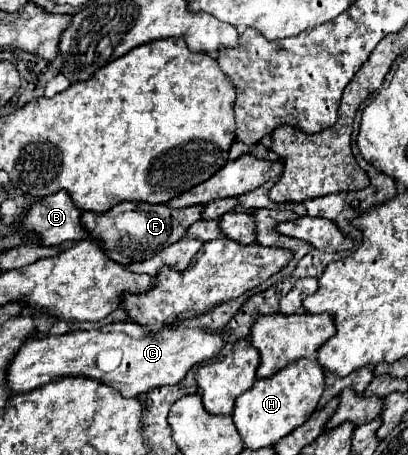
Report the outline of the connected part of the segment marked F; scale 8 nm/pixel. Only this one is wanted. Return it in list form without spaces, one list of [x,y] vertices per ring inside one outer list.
[[[120,202],[118,206],[110,208],[108,212],[102,212],[102,214],[82,212],[82,224],[94,238],[104,242],[104,250],[112,260],[128,266],[138,260],[148,260],[148,258],[152,258],[152,254],[158,254],[172,242],[178,242],[186,234],[188,226],[192,226],[194,222],[198,222],[202,218],[204,208],[206,208],[204,204],[200,204],[200,206],[196,204],[196,206],[178,210],[178,208],[170,208],[168,204]]]

